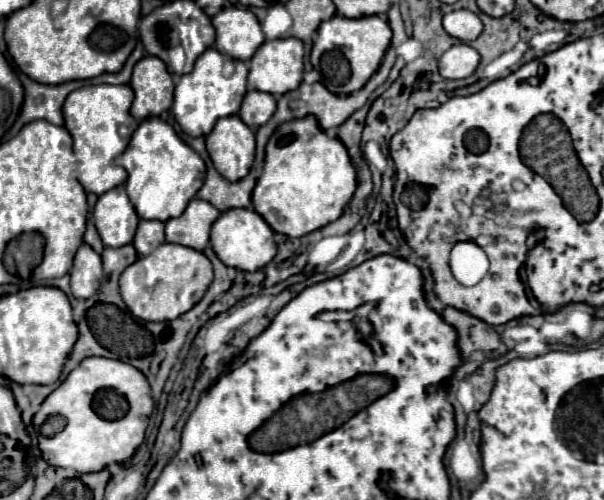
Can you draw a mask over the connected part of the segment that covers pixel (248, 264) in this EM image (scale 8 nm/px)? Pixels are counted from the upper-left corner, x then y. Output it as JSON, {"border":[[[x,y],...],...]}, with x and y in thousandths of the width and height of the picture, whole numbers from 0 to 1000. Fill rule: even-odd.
{"border":[[[381,416],[377,424],[368,424],[358,448],[351,448],[348,484],[358,512],[374,532],[384,532],[404,544],[424,544],[457,512],[457,484],[454,484],[450,456],[437,444],[437,436],[427,424],[411,416]]]}

